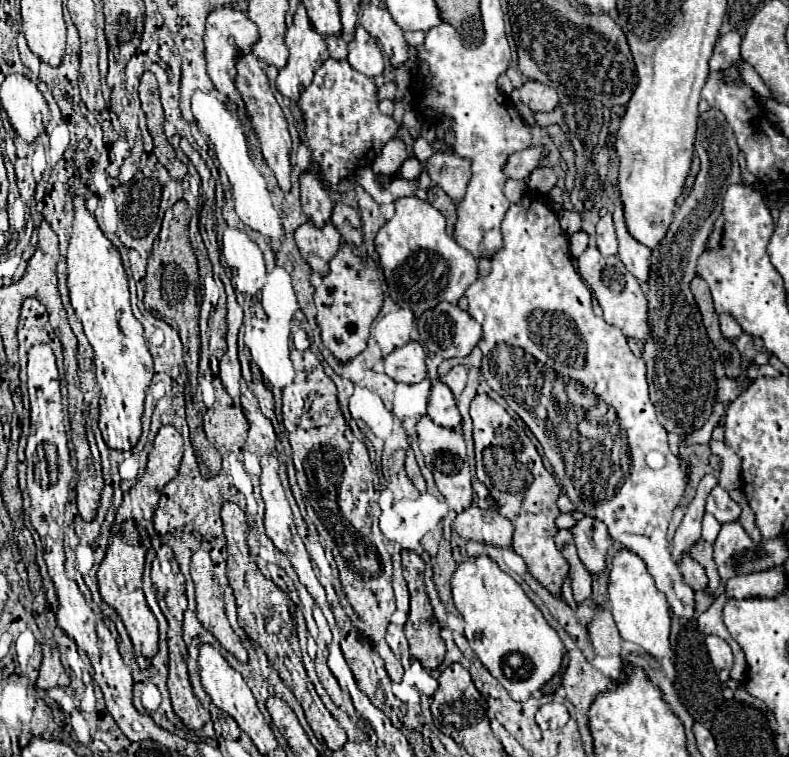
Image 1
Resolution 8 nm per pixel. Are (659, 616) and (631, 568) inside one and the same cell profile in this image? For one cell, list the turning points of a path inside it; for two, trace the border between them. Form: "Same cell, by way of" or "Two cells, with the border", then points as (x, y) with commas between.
Same cell, by way of (634, 594)

